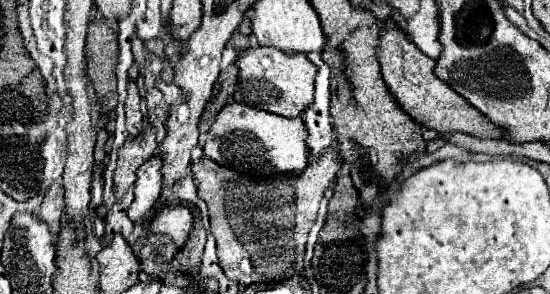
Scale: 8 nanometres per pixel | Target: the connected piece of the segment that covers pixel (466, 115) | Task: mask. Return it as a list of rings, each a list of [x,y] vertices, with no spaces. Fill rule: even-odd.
[[[388,21],[388,25],[384,25],[384,29],[382,29],[380,47],[382,49],[378,51],[378,59],[382,63],[382,75],[388,83],[388,89],[396,97],[398,105],[416,123],[424,123],[424,127],[434,129],[434,131],[462,131],[462,133],[470,133],[480,139],[504,137],[502,127],[488,121],[488,117],[484,117],[484,113],[480,113],[474,105],[470,105],[464,97],[460,97],[456,91],[452,91],[444,81],[440,81],[434,75],[436,61],[426,57],[416,45],[412,45],[412,41],[408,41],[408,37],[404,33],[400,33],[400,29],[396,25],[392,25],[392,21]],[[396,49],[402,53],[402,67],[400,69],[390,67],[390,53],[394,53]]]

